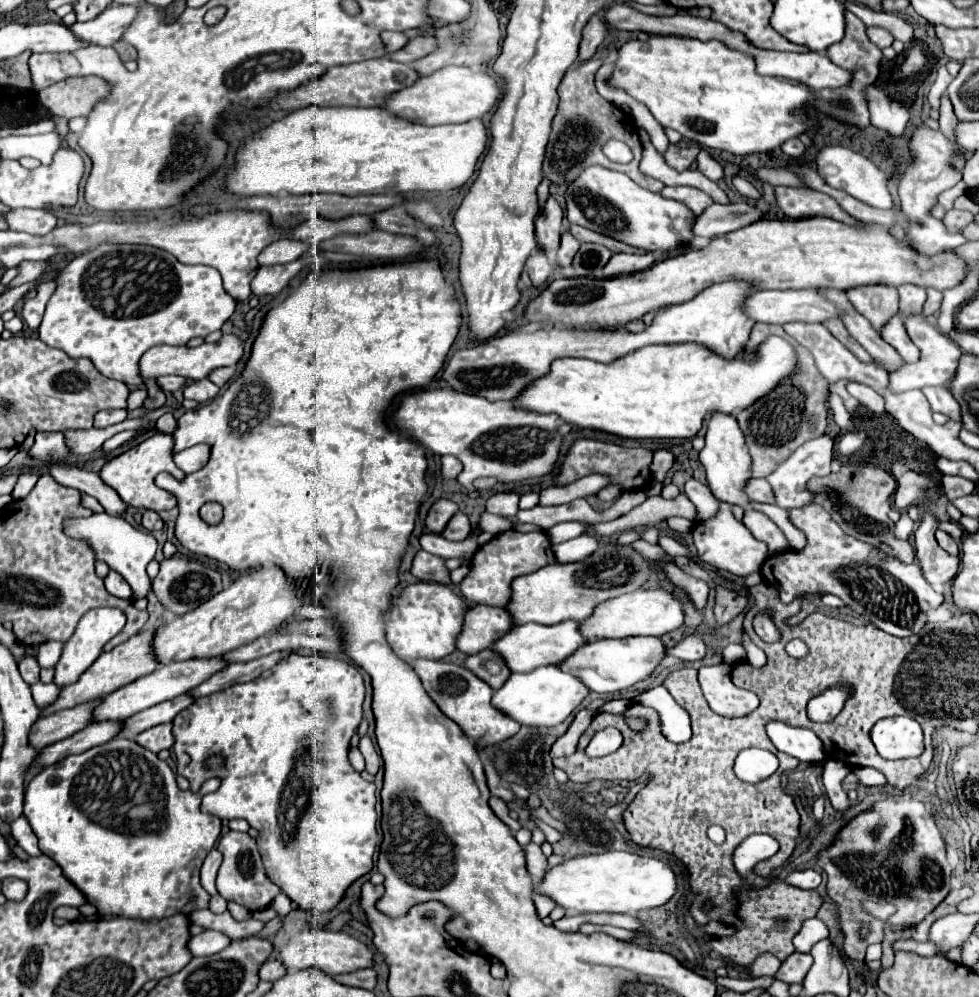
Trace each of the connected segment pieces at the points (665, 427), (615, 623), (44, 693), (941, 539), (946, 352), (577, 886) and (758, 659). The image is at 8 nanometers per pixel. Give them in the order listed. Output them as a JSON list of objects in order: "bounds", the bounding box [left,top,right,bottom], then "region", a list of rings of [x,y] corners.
[{"bounds":[518,336,798,438],"region":[[[768,336],[754,354],[756,358],[738,354],[726,360],[702,344],[688,342],[640,348],[610,364],[560,358],[548,376],[520,394],[518,406],[558,414],[578,428],[604,430],[622,438],[694,438],[712,412],[738,414],[798,372],[794,346],[780,336]]]},{"bounds":[582,590,684,638],"region":[[[636,590],[628,596],[608,600],[596,608],[596,612],[582,622],[588,636],[598,638],[624,638],[624,636],[662,636],[678,630],[684,624],[684,608],[676,594],[668,590]]]},{"bounds":[30,682,60,708],"region":[[[36,682],[30,688],[32,688],[32,696],[34,696],[34,702],[38,708],[46,708],[46,706],[54,704],[54,700],[60,696],[60,688],[56,684]]]},{"bounds":[936,530,958,556],"region":[[[938,530],[938,532],[936,532],[936,542],[938,542],[940,548],[944,548],[948,554],[958,556],[958,544],[956,544],[956,540],[954,540],[950,534]]]},{"bounds":[890,316,960,392],"region":[[[912,316],[912,320],[904,320],[906,324],[906,332],[910,336],[910,340],[922,350],[922,358],[916,364],[908,364],[904,366],[900,372],[890,374],[890,386],[892,392],[904,392],[904,390],[912,390],[912,388],[924,388],[924,386],[944,386],[948,380],[952,380],[954,372],[956,372],[956,364],[960,358],[960,348],[956,348],[956,342],[942,334],[936,326],[932,326],[928,322],[926,316]]]},{"bounds":[536,852,676,914],"region":[[[608,852],[576,856],[564,864],[550,868],[536,892],[550,896],[568,914],[590,914],[590,912],[618,912],[618,914],[638,914],[640,910],[650,910],[664,906],[676,894],[676,874],[670,864],[638,856],[632,852]]]},{"bounds":[742,634,767,668],"region":[[[744,634],[744,642],[742,642],[742,644],[744,644],[744,648],[746,648],[746,655],[749,664],[756,668],[764,666],[767,662],[767,657],[764,651],[757,646],[754,646],[754,644],[752,644],[752,640],[750,640],[746,634]]]}]

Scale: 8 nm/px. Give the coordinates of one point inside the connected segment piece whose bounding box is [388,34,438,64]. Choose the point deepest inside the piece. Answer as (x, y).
(417, 48)

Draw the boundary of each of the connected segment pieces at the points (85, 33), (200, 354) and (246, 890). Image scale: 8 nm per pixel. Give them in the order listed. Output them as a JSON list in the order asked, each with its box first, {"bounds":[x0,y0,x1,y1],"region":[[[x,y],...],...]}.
[{"bounds":[70,4,138,46],"region":[[[112,4],[98,18],[90,22],[76,22],[70,28],[84,42],[92,42],[98,46],[104,46],[104,44],[112,46],[114,42],[120,40],[120,36],[136,20],[136,16],[138,16],[138,6]]]},{"bounds":[140,334,244,380],"region":[[[224,334],[218,342],[214,344],[202,344],[198,348],[188,348],[188,346],[156,346],[150,348],[142,360],[140,360],[140,372],[146,378],[154,376],[160,378],[164,374],[178,374],[188,380],[202,380],[206,378],[212,370],[222,368],[222,366],[236,366],[238,360],[244,356],[244,340],[240,340],[236,334]]]},{"bounds":[216,830,280,912],"region":[[[230,830],[220,838],[218,850],[224,856],[222,866],[218,870],[218,878],[216,878],[218,894],[224,896],[226,900],[234,900],[236,904],[246,906],[250,912],[268,908],[272,904],[272,900],[280,894],[280,888],[276,888],[276,884],[272,884],[268,880],[260,854],[258,854],[258,848],[256,848],[256,840],[250,834]]]}]

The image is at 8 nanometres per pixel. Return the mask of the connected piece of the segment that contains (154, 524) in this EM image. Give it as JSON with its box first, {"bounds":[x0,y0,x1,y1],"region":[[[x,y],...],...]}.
{"bounds":[142,510,164,532],"region":[[[146,510],[144,516],[142,516],[142,526],[144,526],[146,530],[150,530],[150,532],[156,532],[156,530],[162,530],[164,522],[162,522],[162,518],[160,518],[156,512]]]}

